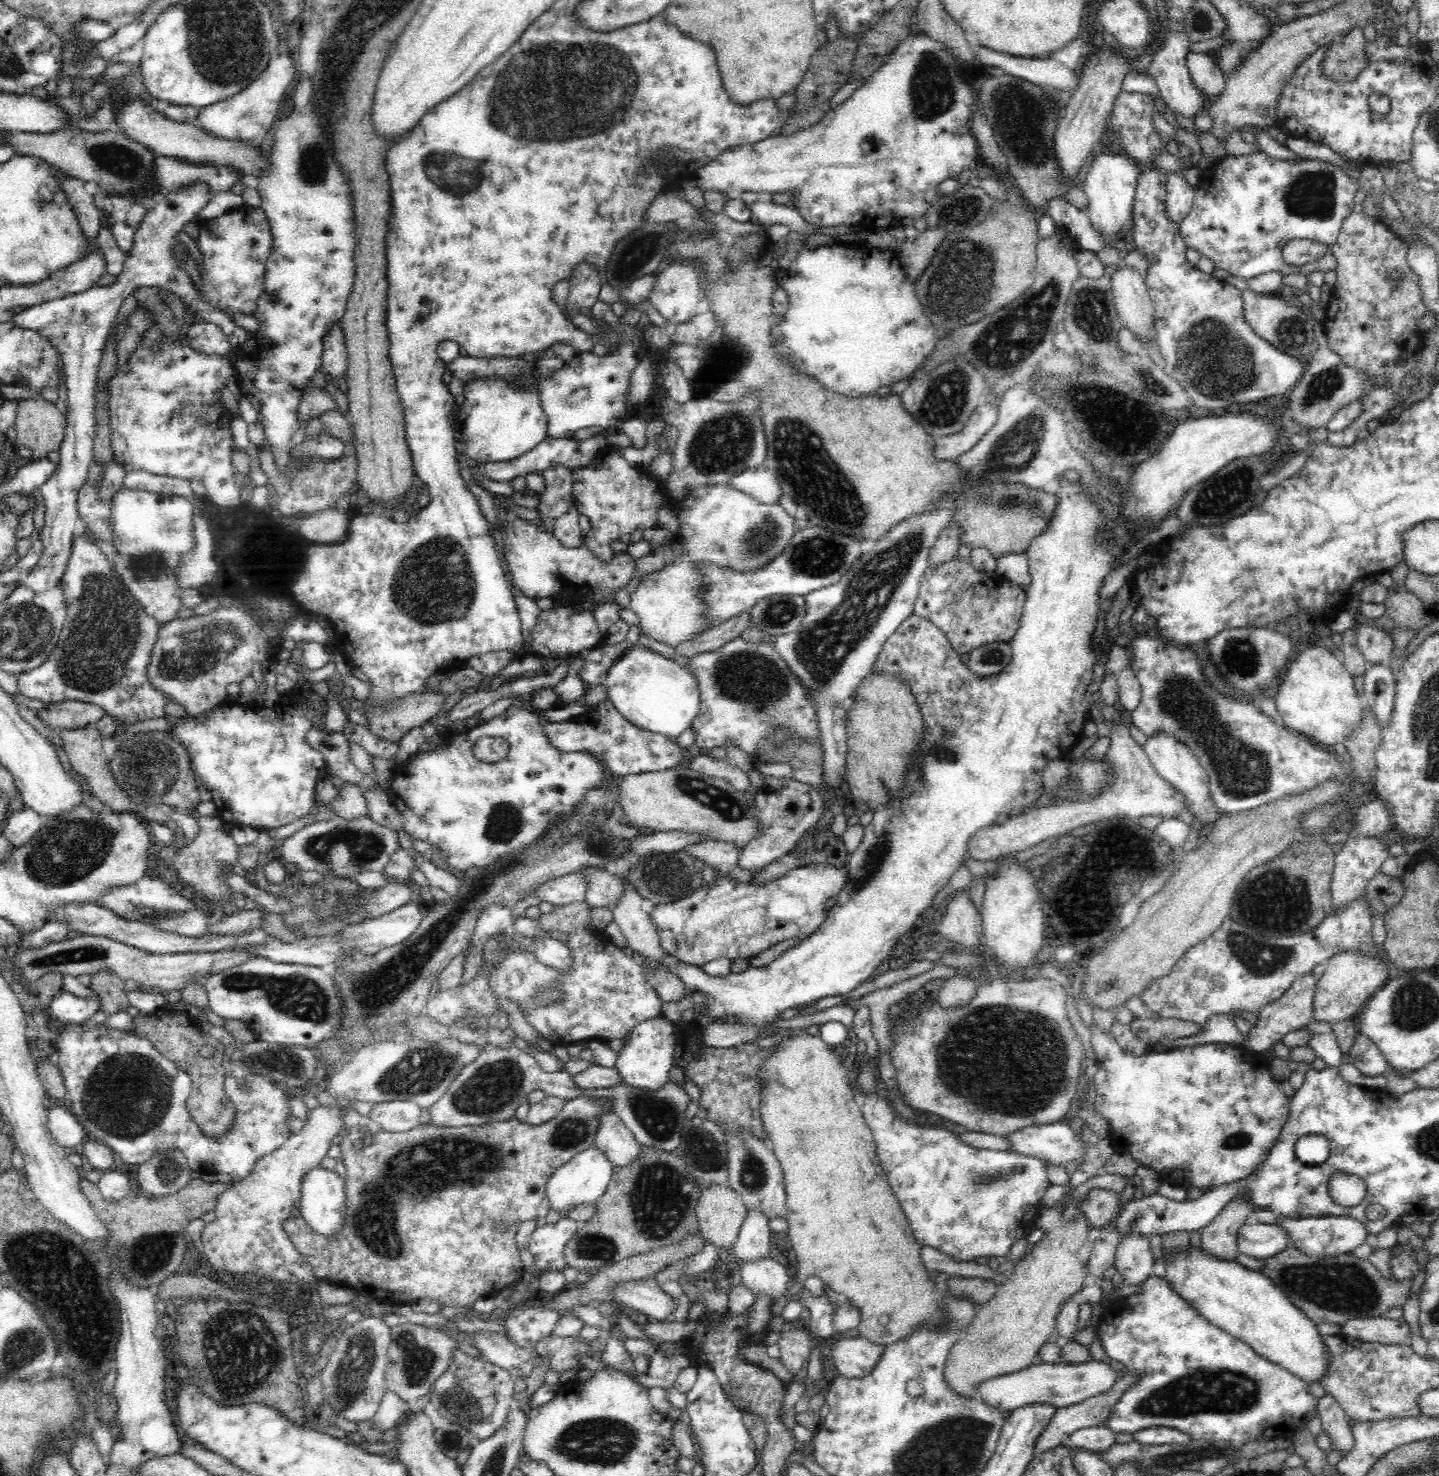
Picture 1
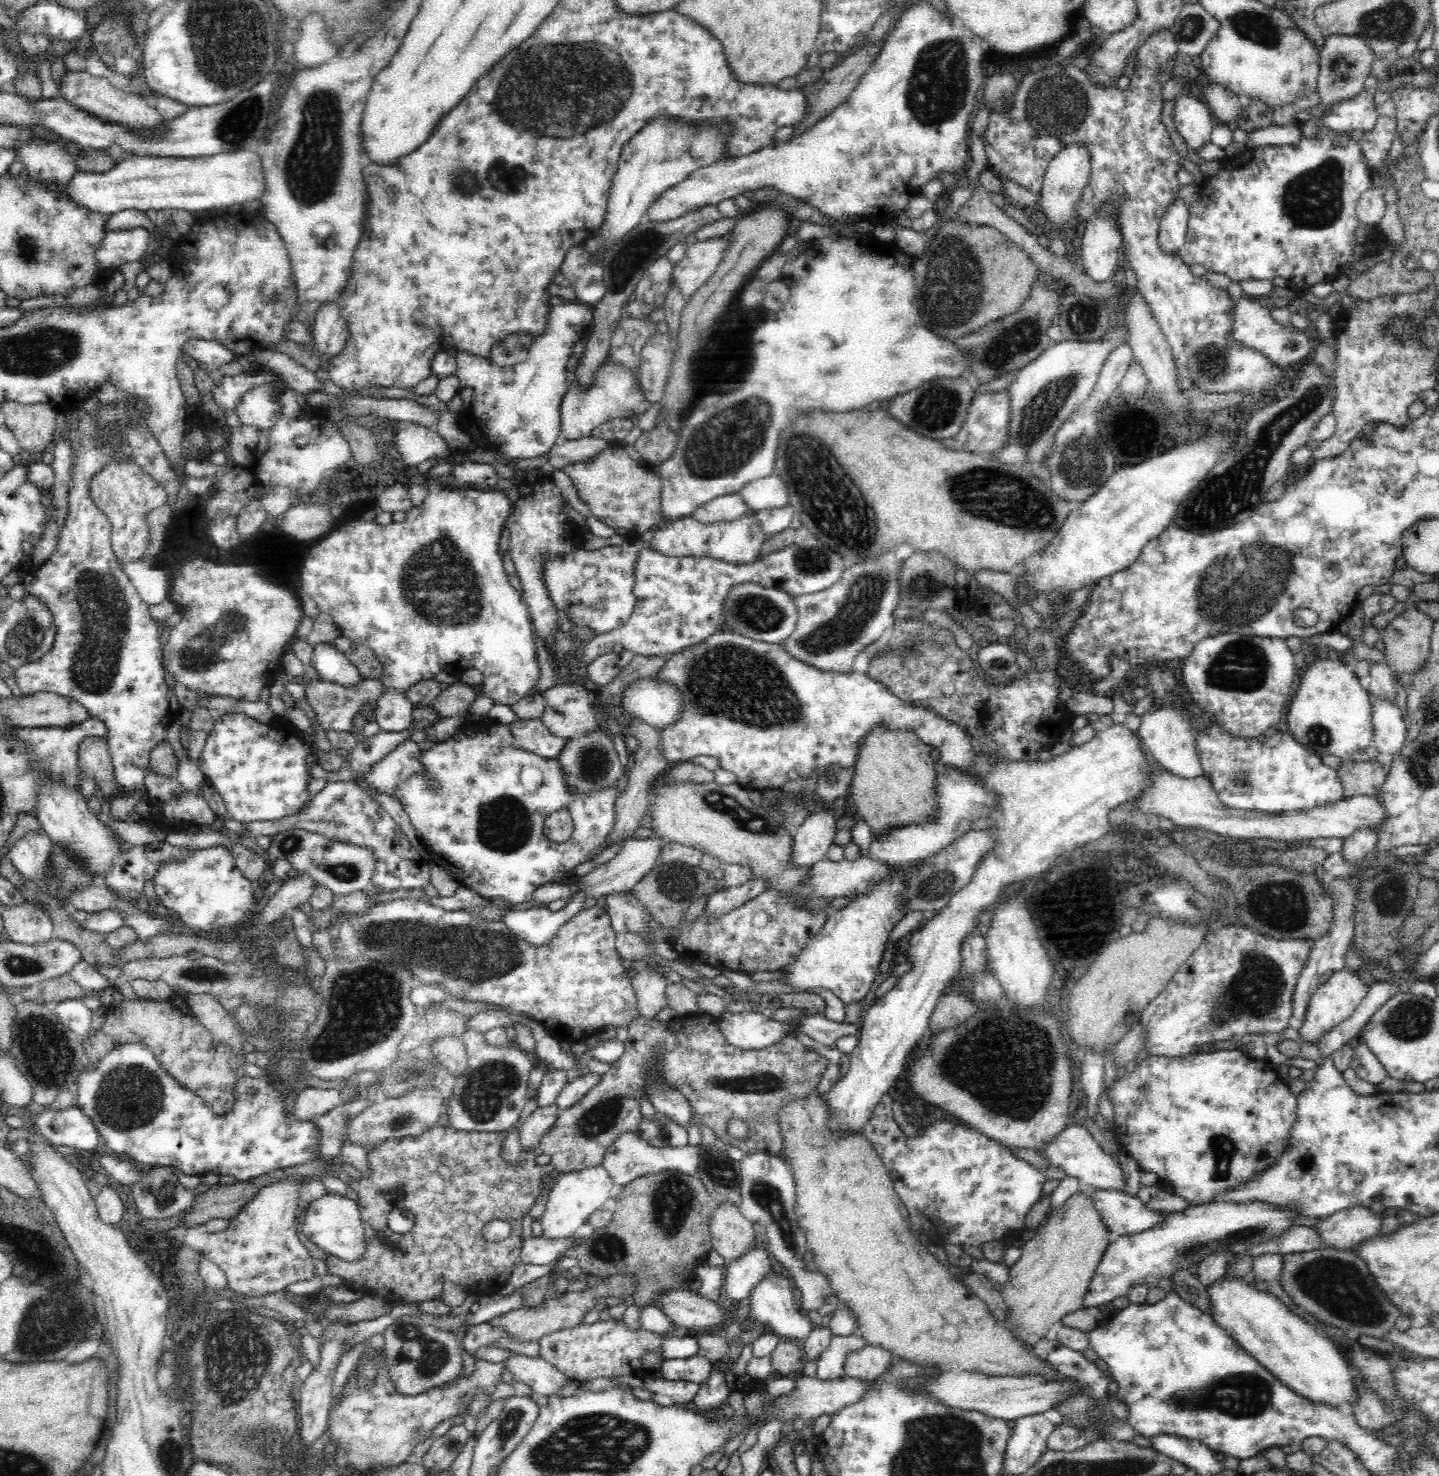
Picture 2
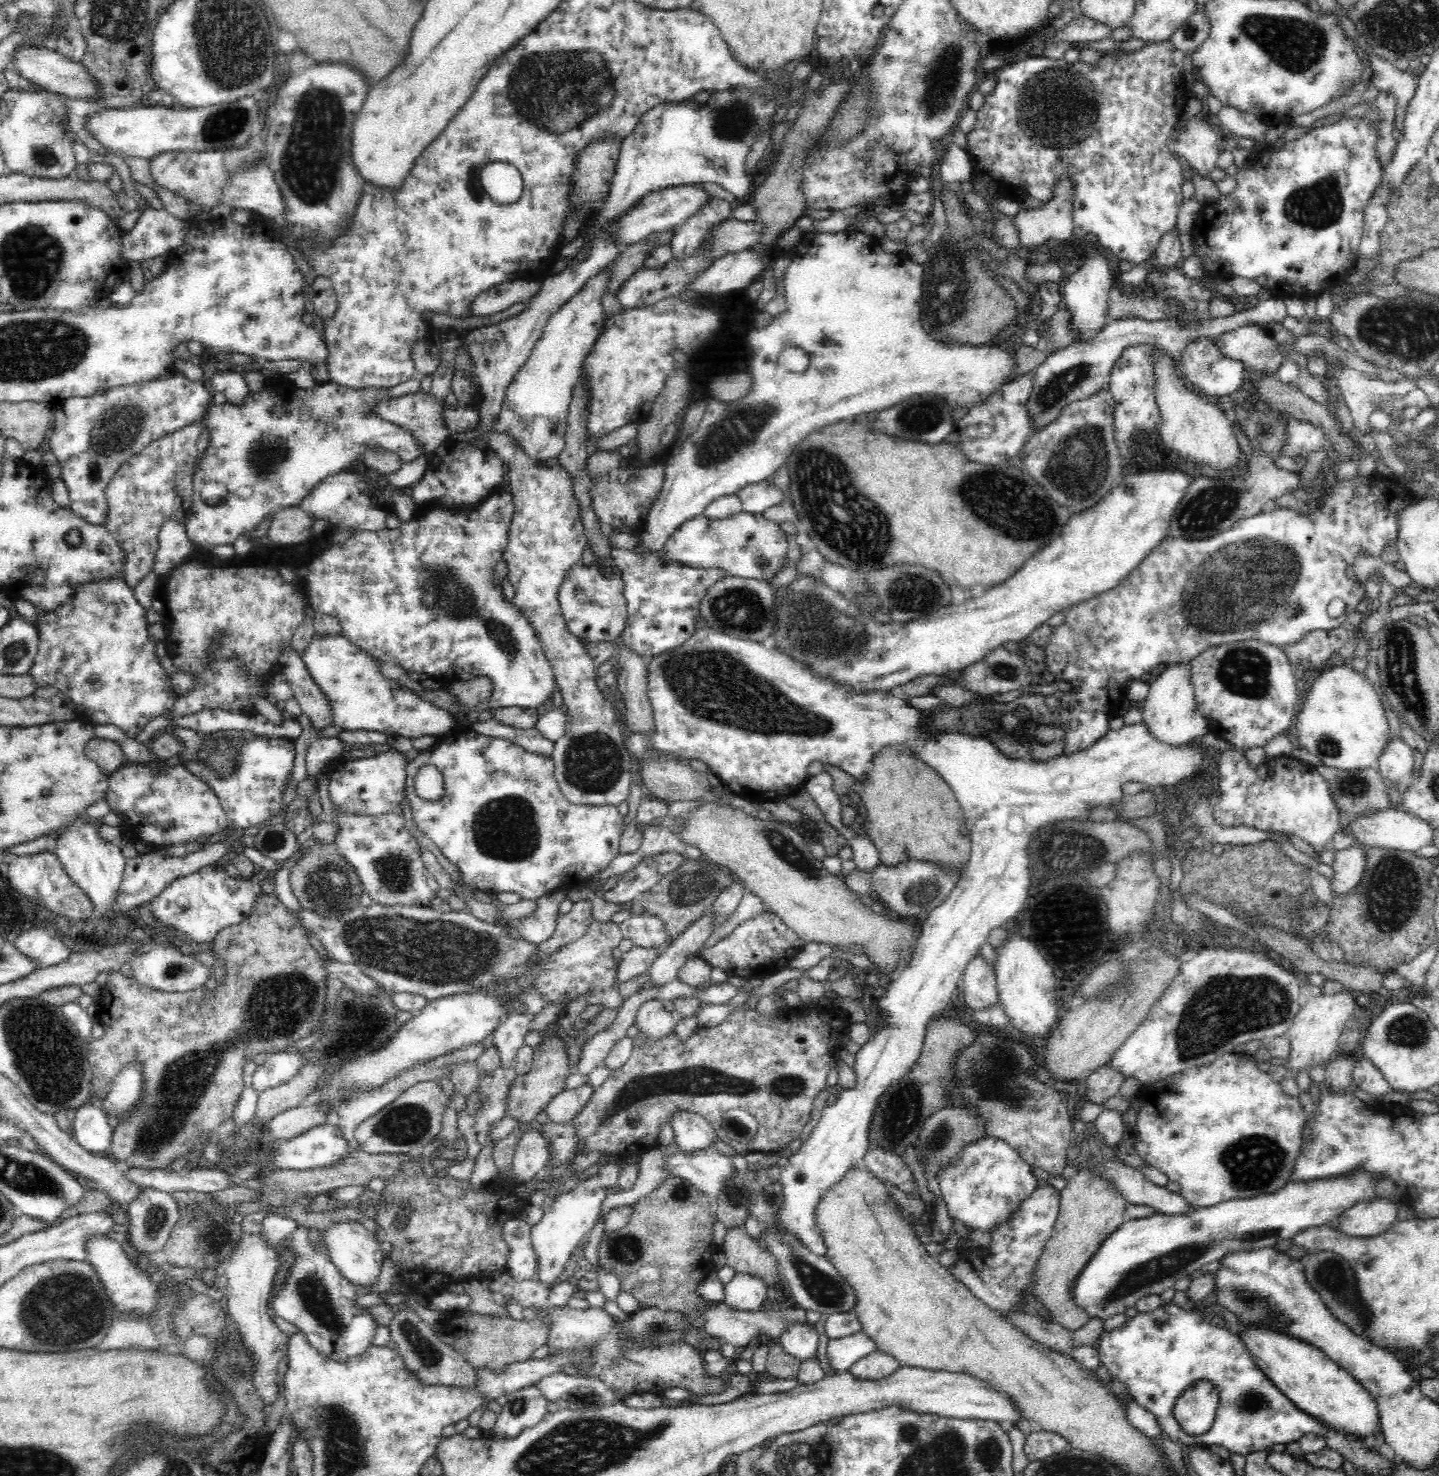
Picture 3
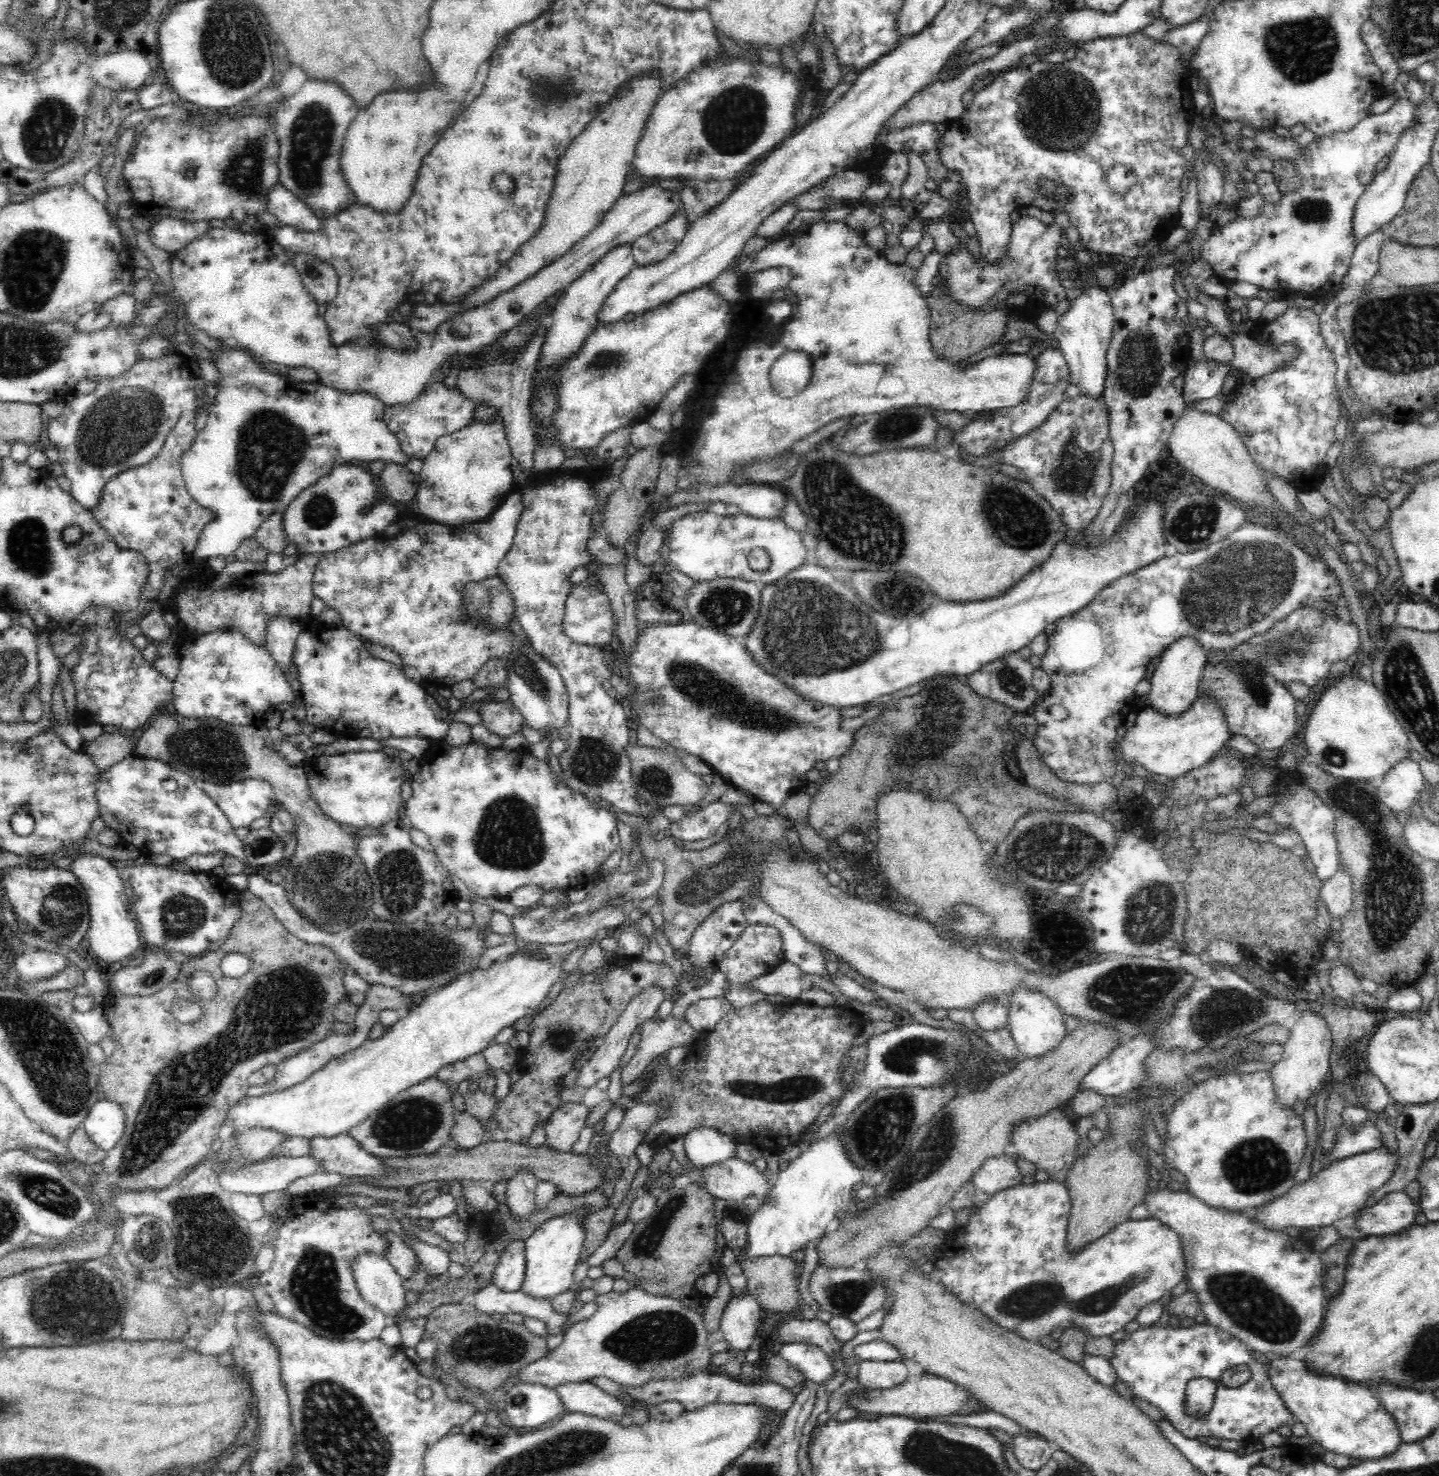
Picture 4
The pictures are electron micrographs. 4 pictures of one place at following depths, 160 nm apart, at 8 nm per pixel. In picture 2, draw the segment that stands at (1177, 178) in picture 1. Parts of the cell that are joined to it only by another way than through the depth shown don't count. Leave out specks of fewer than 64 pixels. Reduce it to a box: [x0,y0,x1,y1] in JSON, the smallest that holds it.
[1158,197,1189,254]

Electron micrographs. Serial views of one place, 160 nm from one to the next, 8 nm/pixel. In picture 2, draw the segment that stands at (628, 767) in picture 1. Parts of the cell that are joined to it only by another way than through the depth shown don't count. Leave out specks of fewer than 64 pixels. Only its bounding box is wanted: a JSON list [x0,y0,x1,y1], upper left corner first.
[508,718,566,759]

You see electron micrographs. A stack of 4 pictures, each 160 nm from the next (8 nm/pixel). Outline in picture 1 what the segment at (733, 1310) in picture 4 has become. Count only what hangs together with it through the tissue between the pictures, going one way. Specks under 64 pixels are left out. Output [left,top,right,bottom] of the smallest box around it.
[732,1209,770,1268]

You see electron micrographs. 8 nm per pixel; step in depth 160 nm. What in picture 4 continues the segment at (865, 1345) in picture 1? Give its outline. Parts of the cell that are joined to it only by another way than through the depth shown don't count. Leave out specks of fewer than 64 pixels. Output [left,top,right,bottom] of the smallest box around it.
[857,1361,908,1389]

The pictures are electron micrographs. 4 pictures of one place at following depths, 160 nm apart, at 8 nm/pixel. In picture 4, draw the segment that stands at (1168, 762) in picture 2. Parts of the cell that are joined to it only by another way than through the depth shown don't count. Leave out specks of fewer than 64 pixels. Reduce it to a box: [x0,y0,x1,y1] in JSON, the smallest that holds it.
[1149,638,1206,715]

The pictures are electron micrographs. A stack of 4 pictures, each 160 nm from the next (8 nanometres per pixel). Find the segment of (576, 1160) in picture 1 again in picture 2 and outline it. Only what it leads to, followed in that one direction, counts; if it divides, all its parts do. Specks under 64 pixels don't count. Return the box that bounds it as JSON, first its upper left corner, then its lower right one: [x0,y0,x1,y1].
[541,1165,615,1239]

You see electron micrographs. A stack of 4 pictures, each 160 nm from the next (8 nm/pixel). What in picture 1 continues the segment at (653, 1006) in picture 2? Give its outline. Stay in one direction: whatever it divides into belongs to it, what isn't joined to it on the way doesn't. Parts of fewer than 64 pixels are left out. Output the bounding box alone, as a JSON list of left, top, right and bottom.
[612,880,675,978]

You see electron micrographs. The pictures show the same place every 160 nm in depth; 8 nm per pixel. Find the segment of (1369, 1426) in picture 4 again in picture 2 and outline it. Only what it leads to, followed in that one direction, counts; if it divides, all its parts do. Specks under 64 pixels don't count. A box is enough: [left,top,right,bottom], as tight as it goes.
[1208,1279,1357,1409]

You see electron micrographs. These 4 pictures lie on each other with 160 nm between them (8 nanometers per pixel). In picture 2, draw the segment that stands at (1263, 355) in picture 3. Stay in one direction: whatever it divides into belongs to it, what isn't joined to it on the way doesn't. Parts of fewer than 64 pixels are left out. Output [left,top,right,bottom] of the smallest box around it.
[1232,298,1310,367]

